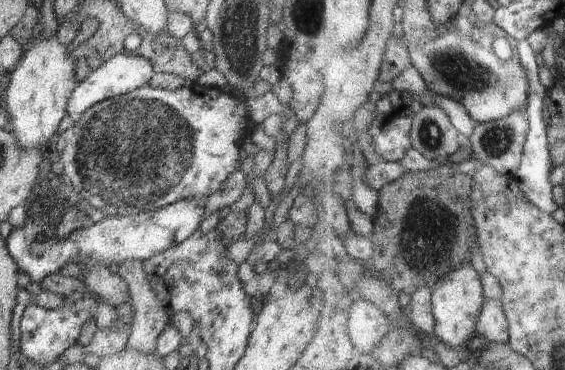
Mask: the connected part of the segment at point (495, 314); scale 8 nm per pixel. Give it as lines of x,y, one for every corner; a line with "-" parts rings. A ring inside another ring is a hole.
485,298
485,305
477,323
477,334
483,335
489,341
489,345
510,341
509,321
499,299

